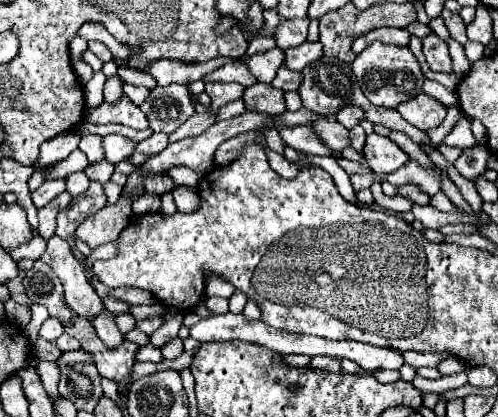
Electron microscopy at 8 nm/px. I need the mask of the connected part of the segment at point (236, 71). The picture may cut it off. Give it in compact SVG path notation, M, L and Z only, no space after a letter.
M235 60L235 62L227 62L225 66L209 72L203 82L209 84L209 82L239 82L241 86L251 86L255 84L257 80L251 76L251 72L247 72L247 66L241 62L241 60Z

